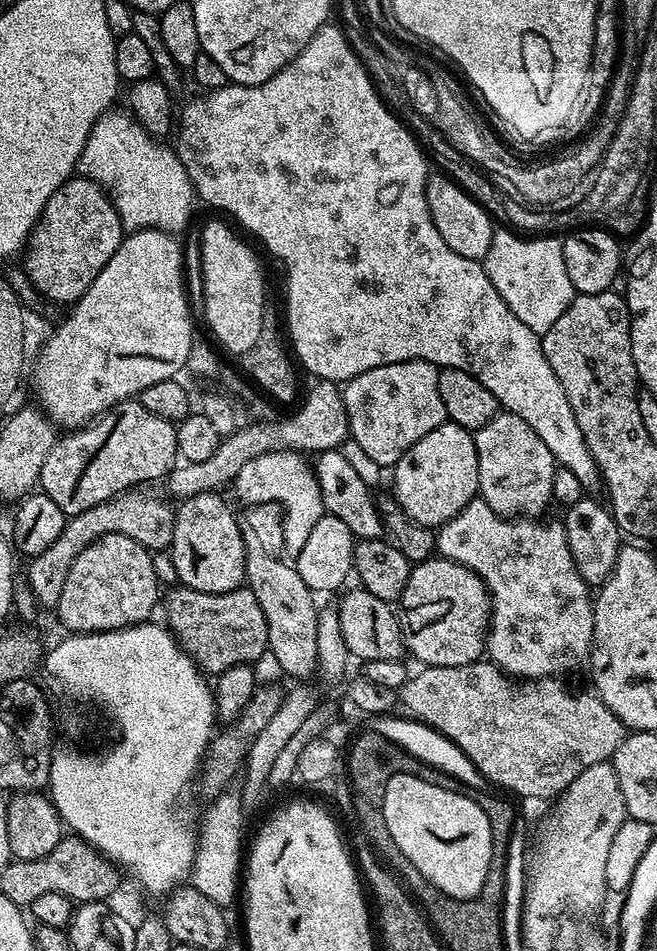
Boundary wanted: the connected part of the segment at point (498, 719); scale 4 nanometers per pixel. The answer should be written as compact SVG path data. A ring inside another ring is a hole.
M477 662L467 664L466 666L434 666L433 668L424 666L419 669L421 672L409 675L406 681L398 690L398 696L404 703L404 708L411 719L420 721L428 727L432 727L434 731L441 732L450 742L457 744L461 748L462 753L470 758L470 762L477 767L477 770L482 773L489 785L500 788L509 788L513 792L511 795L529 796L532 800L544 800L547 796L551 798L559 797L560 793L565 792L570 786L570 782L574 782L574 778L578 778L578 774L582 774L582 770L590 770L590 766L598 766L611 761L612 755L618 750L618 746L624 741L626 729L624 724L611 712L607 706L601 702L599 696L591 691L580 692L575 696L566 685L563 684L563 679L560 678L545 678L535 682L525 683L524 688L515 688L513 681L505 676L495 664L491 662Z

